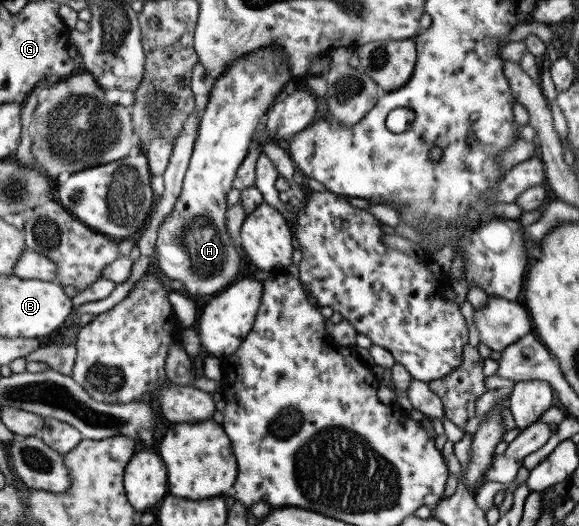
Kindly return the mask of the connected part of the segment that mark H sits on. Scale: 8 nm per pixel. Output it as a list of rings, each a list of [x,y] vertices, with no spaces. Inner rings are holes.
[[[271,45],[270,47],[263,47],[256,50],[254,53],[248,54],[244,59],[235,61],[223,73],[223,76],[214,84],[214,87],[209,92],[209,101],[204,110],[204,115],[201,118],[201,126],[194,146],[194,153],[190,160],[190,168],[186,172],[183,191],[181,191],[181,196],[179,196],[177,200],[177,205],[175,205],[173,213],[167,217],[167,220],[163,221],[163,225],[161,225],[161,229],[159,229],[159,237],[157,237],[155,252],[159,274],[163,274],[166,278],[171,279],[171,282],[175,282],[175,286],[183,286],[183,290],[186,290],[189,294],[199,294],[199,298],[214,299],[217,295],[223,294],[223,291],[227,290],[227,287],[231,286],[233,280],[235,280],[235,276],[237,276],[239,270],[241,270],[241,256],[239,256],[239,252],[235,250],[235,244],[233,244],[229,228],[227,227],[227,212],[229,210],[229,206],[227,206],[227,194],[234,189],[234,182],[238,177],[238,170],[241,168],[248,154],[250,154],[251,143],[255,136],[253,132],[258,129],[259,122],[261,122],[261,116],[267,112],[267,108],[270,108],[270,106],[274,104],[273,100],[281,94],[281,90],[287,86],[287,82],[291,82],[292,80],[299,81],[292,74],[290,62],[288,61],[288,56],[284,48],[281,45]]]

